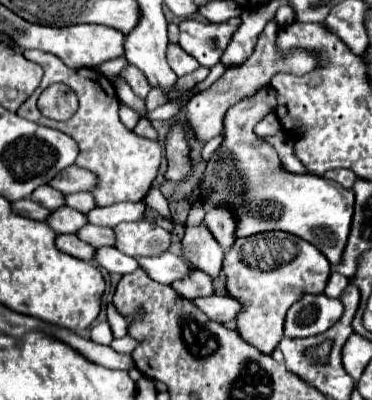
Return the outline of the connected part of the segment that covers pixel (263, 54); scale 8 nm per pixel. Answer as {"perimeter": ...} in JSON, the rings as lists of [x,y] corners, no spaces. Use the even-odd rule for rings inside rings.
{"perimeter":[[[272,20],[264,28],[264,32],[258,36],[254,52],[250,54],[250,58],[242,66],[228,68],[222,74],[222,78],[218,82],[214,82],[214,86],[210,86],[208,90],[200,92],[198,96],[194,96],[188,102],[188,106],[186,106],[186,126],[194,132],[198,142],[204,144],[204,142],[220,136],[222,134],[222,118],[224,118],[226,110],[234,102],[240,102],[242,98],[254,96],[262,86],[268,86],[272,74],[276,74],[280,70],[290,72],[290,74],[306,74],[306,72],[310,72],[316,66],[316,58],[310,52],[306,52],[306,50],[294,50],[294,52],[290,52],[286,56],[280,56],[276,52],[276,46],[274,46],[276,34],[278,34],[278,24],[276,24],[276,20]]]}

